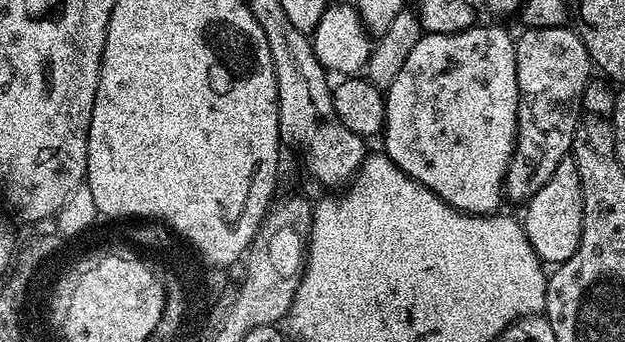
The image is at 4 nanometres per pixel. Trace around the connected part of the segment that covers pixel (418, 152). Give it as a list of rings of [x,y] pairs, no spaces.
[[[476,24],[474,27],[454,33],[453,35],[426,34],[409,51],[409,59],[401,66],[401,72],[397,79],[385,91],[387,103],[387,124],[381,134],[382,148],[387,158],[405,175],[409,175],[417,183],[421,183],[429,191],[433,191],[445,203],[453,208],[460,209],[463,213],[474,213],[476,215],[495,215],[500,212],[499,204],[505,201],[505,182],[507,180],[507,168],[511,162],[511,154],[515,152],[515,128],[517,127],[517,107],[519,106],[519,88],[517,87],[517,59],[515,58],[515,43],[512,34],[498,29],[495,25]]]

